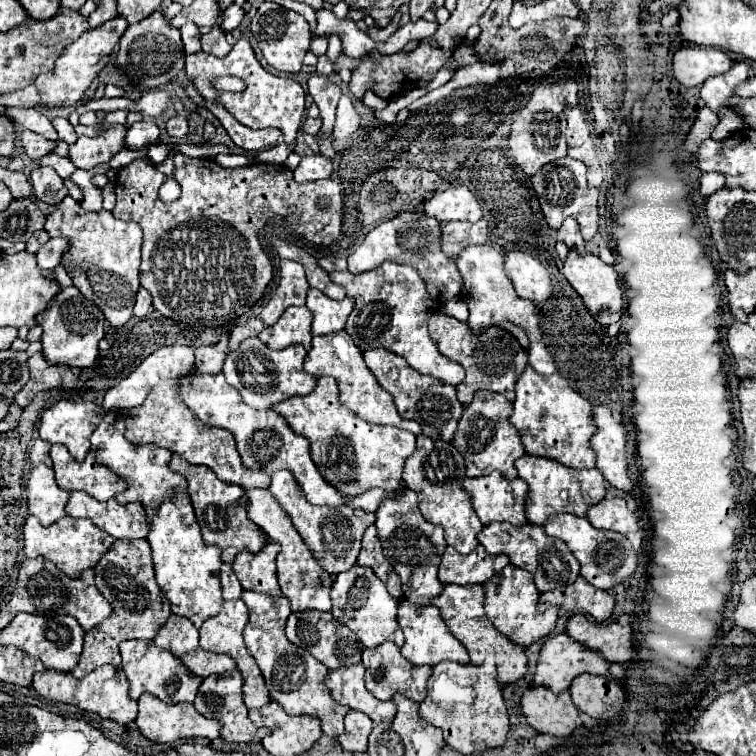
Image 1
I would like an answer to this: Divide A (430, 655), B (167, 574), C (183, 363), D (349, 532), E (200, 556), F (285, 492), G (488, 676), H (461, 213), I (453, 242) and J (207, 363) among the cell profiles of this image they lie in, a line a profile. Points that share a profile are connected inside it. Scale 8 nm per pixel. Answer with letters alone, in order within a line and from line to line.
A
B E
C
D F
G
H
I
J

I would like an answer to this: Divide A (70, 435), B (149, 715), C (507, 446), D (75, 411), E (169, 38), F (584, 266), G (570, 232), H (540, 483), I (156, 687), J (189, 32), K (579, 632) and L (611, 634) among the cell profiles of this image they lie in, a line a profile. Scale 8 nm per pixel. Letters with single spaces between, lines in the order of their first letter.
A D
B
C
E
F
G
H
I
J
K L

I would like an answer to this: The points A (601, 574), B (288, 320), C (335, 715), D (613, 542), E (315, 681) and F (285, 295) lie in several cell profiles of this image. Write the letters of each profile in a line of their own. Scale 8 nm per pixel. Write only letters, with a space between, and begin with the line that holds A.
A D
B
C E
F

